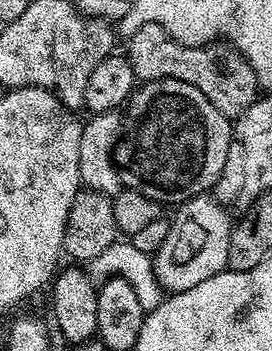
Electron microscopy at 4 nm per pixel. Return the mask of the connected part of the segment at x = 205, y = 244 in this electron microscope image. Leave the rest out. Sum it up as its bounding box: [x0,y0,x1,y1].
[153,196,232,294]

